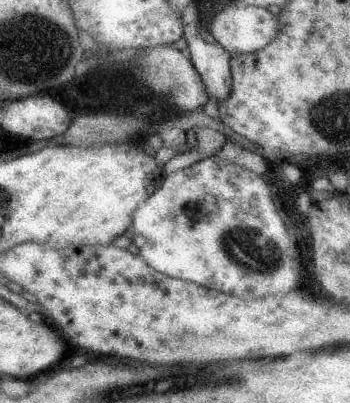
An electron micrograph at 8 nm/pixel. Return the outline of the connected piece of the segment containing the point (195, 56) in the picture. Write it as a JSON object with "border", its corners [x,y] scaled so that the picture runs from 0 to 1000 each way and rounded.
{"border":[[[560,69],[523,72],[523,92],[537,94],[531,119],[546,129],[540,146],[574,189],[597,246],[637,256],[660,231],[660,134],[629,109],[589,104]]]}

